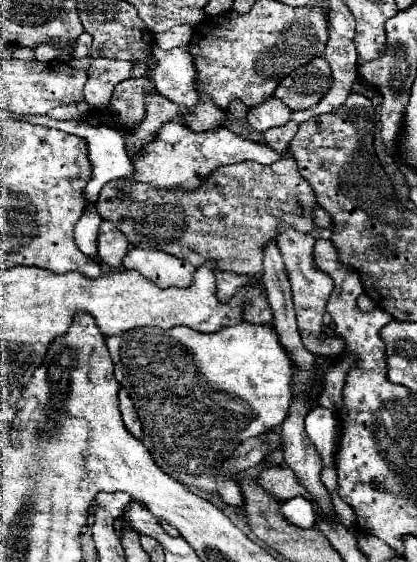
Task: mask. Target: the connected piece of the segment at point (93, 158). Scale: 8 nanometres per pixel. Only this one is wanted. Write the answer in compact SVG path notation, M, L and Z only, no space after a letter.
M46 114L44 116L26 116L24 120L32 122L32 124L42 124L42 126L48 126L48 128L56 128L56 130L70 132L70 134L86 138L88 156L90 156L90 162L92 162L92 176L90 176L90 182L86 184L86 200L90 204L96 204L98 194L102 190L102 184L106 184L108 180L114 180L114 174L122 174L122 178L126 178L126 176L130 176L130 170L134 170L132 162L130 162L130 158L126 154L126 148L124 148L124 130L116 122L108 122L108 124L102 124L100 128L92 128L90 124L86 124L82 120L54 120L50 116L46 116Z

